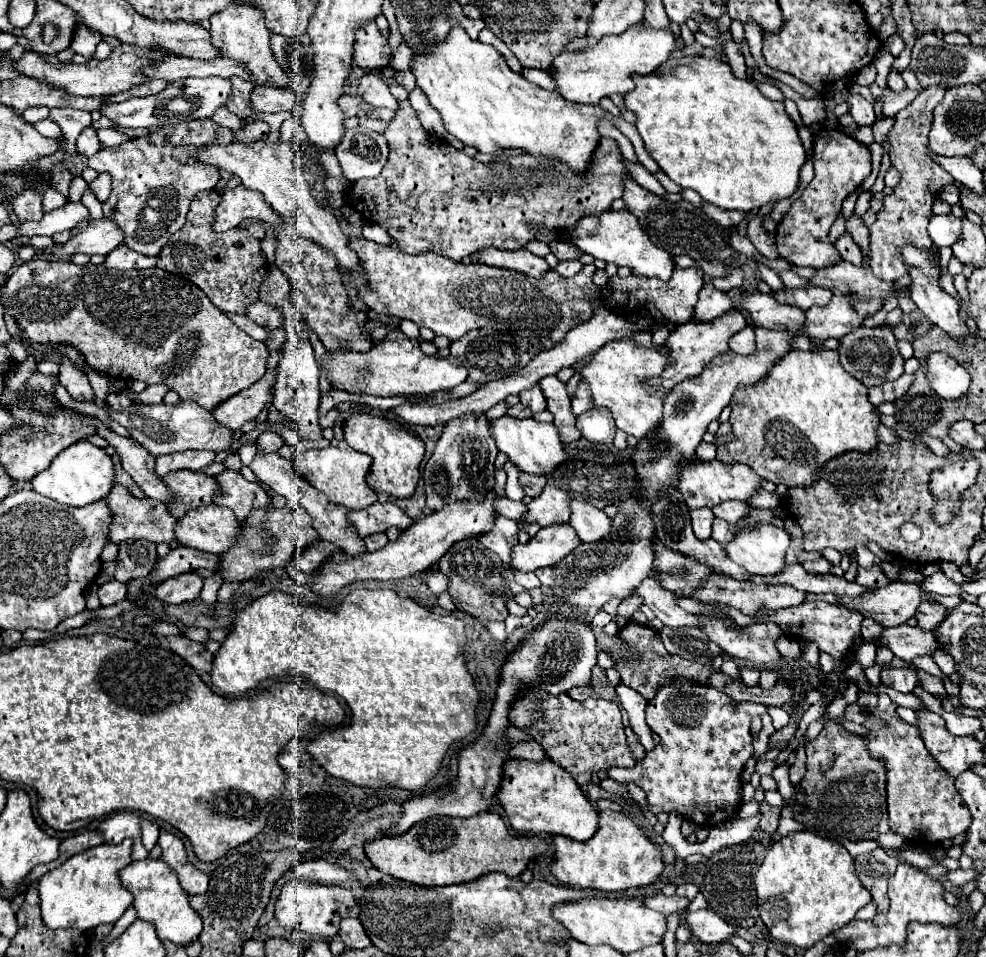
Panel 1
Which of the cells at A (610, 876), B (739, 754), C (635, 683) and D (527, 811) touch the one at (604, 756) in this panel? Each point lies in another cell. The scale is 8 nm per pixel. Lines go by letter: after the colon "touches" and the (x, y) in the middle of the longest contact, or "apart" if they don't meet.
A: apart
B: touches (621, 767)
C: apart
D: touches (565, 769)

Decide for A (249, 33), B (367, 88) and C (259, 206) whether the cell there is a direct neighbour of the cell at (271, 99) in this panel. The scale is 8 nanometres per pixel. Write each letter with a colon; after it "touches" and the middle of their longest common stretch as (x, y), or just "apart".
A: touches (270, 85)
B: apart
C: apart

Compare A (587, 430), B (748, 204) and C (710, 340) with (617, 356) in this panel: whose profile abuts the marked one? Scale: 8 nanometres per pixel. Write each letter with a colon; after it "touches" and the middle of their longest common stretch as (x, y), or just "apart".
A: touches (611, 414)
B: apart
C: touches (661, 375)

